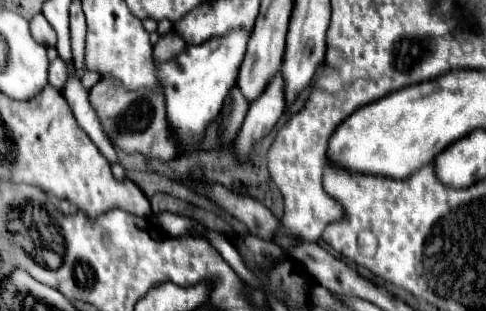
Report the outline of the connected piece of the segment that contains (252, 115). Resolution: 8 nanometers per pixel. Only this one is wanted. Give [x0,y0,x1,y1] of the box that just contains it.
[234,73,286,161]

